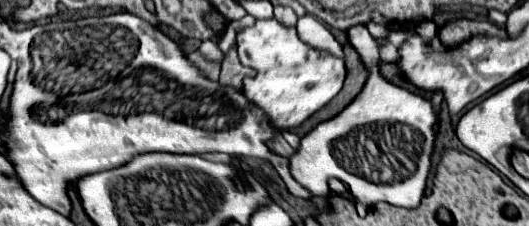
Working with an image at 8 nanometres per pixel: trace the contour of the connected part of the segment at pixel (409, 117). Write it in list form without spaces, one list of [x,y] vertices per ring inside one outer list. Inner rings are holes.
[[[365,25],[351,27],[349,41],[369,69],[369,79],[361,95],[349,107],[337,117],[319,123],[301,139],[299,151],[289,159],[291,175],[313,195],[327,195],[327,181],[337,177],[361,205],[385,201],[389,205],[415,209],[425,195],[437,137],[433,123],[439,123],[439,117],[433,115],[431,109],[431,119],[425,119],[425,115],[417,119],[417,93],[397,87],[379,75],[379,45]],[[325,137],[329,137],[329,145],[337,145],[337,165],[325,159]]]

